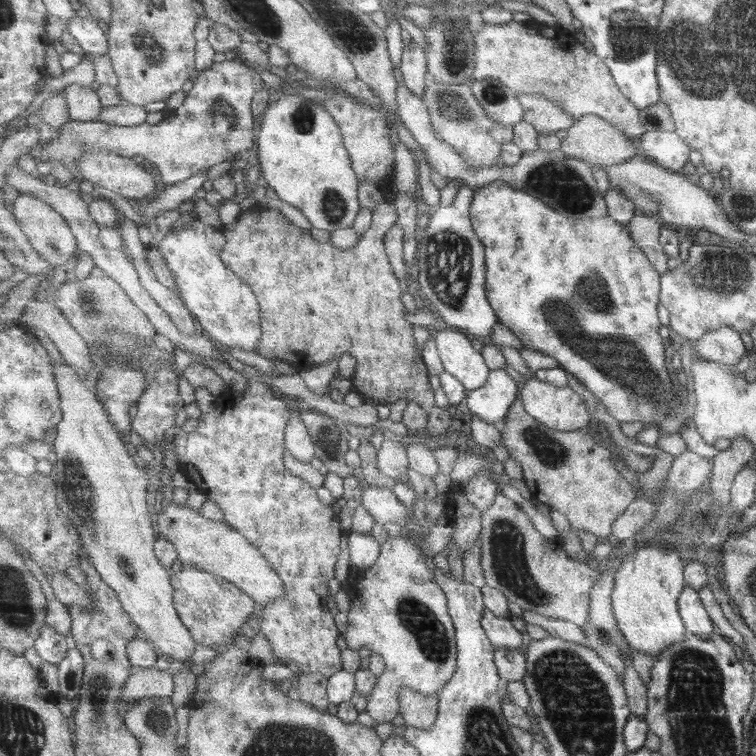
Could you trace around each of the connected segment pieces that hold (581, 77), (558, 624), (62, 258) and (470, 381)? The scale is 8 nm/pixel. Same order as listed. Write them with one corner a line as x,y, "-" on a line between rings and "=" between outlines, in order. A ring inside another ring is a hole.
511,20
500,25
484,23
483,29
473,34
473,40
474,69
472,80
497,78
503,86
515,94
541,93
559,105
573,120
577,120
584,114
598,116
621,131
626,139
634,140
644,133
645,130
639,120
639,109
636,109
620,93
603,62
592,52
587,52
572,34
565,33
557,26
548,27
545,24
=
523,611
519,617
527,624
537,624
537,626
541,626
549,637
561,638
567,642
574,642
575,644
586,644
583,629
576,624
559,619
552,619
531,611
=
19,193
19,196
10,203
10,209
17,215
21,228
28,235
37,252
55,268
61,269
64,264
71,262
71,258
77,256
79,248
76,236
66,218
61,216
49,203
31,194
=
439,326
433,336
438,345
444,367
464,386
465,390
475,390
485,384
489,369
483,364
479,352
475,352
469,340
454,329

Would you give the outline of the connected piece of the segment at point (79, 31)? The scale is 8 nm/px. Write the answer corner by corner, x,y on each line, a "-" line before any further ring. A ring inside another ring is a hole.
80,12
69,22
69,32
78,46
87,55
107,55
110,52
108,34
99,28
96,19
85,12

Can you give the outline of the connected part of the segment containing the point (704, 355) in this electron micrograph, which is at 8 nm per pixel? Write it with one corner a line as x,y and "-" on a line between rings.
729,326
707,331
691,346
701,359
729,366
737,365
746,354
739,333

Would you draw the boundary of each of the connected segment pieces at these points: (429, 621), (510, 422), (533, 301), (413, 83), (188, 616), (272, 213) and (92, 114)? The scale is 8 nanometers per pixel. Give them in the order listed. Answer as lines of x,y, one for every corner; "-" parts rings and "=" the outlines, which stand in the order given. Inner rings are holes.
391,537
382,544
377,562
361,570
363,579
347,586
349,592
349,610
346,613
347,629
342,633
346,648
359,650
367,648
379,654
385,662
383,675
368,696
369,714
376,723
393,722
400,714
400,690
408,686
425,696
439,694
454,677
457,668
456,626
448,609
445,591
437,584
434,572
426,564
419,545
405,537
=
516,398
508,408
503,422
498,425
501,440
507,449
508,456
516,460
522,472
525,486
531,498
547,504
553,510
557,510
568,520
571,529
584,530
596,536
598,542
607,539
610,534
612,522
623,513
625,507
635,498
629,482
620,475
614,457
603,446
595,442
584,429
560,432
550,430
537,423
529,414
525,414
521,399
=
500,180
491,181
475,190
469,205
468,217
472,231
476,234
479,242
483,244
483,254
485,254
487,266
485,287
487,288
488,302
497,319
500,320
500,324
503,324
517,337
522,347
553,358
557,362
557,366
572,374
587,390
590,390
591,394
594,394
595,398
605,406
607,414
615,418
617,422
635,422
635,420
655,422
659,426
659,434
667,434
667,432
675,434
685,427
687,420
692,418
694,413
692,403
683,405
679,399
675,399
665,369
662,338
657,334
660,325
656,312
660,274
657,274
647,257
630,239
626,226
615,222
608,216
578,218
577,220
561,216
538,198
511,189
507,183
=
413,40
404,47
401,72
411,93
423,98
427,90
428,58
425,50
=
183,566
172,575
174,601
181,620
192,632
196,643
211,648
224,648
227,642
232,644
233,638
241,630
249,618
256,618
259,606
241,587
229,582
226,578
210,574
196,567
=
394,162
392,172
390,172
388,180
386,180
386,184
383,186
383,190
381,190
383,193
384,202
380,204
379,206
376,206
375,209
373,209
374,215
373,215
373,222
372,222
371,228
367,232
360,235
360,239
358,240
358,243
353,248
350,248
347,250
337,248
337,246
335,246
330,239
317,241
315,240
315,238
313,238
313,236
311,236
310,231
306,229
298,228
297,226
295,226
295,224
291,224
291,222
283,214
281,214
279,210
257,207
256,209
242,212
240,214
240,217
238,218
238,222
234,222
233,224
228,224
225,227
221,228
223,233
228,238
225,248
222,250
222,254
223,254
223,259
225,260
225,262
229,262
229,264
227,265
233,268
233,272
236,272
236,274
241,274
241,278
245,278
245,282
249,282
249,286
253,286
253,292
257,294
257,298
259,298
259,302
261,302
260,306
261,306
261,313
262,313
262,319
263,319
263,322
261,322
261,327
264,330
264,334
261,337
261,342
259,343
261,344
261,346
257,348
257,353
261,357
264,357
265,359
268,359
268,360
279,359
279,361
285,361
287,362
287,364
293,366
296,372
298,372
300,370
303,371
303,370
311,369
311,367
316,367
317,365
327,364
327,362
331,362
331,360
338,361
339,358
343,356
343,354
349,353
349,355
353,356
356,359
356,369
355,369
355,374
354,374
354,379
353,379
353,384
354,384
353,390
356,391
362,398
368,399
369,402
374,402
375,405
376,404
391,405
391,404
395,404
395,402
399,402
399,400
406,400
407,402
409,401
416,402
417,404
419,404
419,406
422,406
425,410
427,410
427,412
429,412
429,421
428,421
428,426
426,427
426,431
427,433
429,433
429,435
433,439
434,444
437,444
437,443
442,443
443,436
445,436
446,433
448,433
449,426
451,426
452,408
439,407
437,406
437,404
435,404
435,392
433,388
431,388
431,384
429,384
429,376
430,376
429,369
425,365
421,351
419,351
419,348
417,348
417,342
415,342
415,336
413,336
413,326
409,324
409,322
407,322
407,318
405,318
406,310
405,310
404,302
403,300
401,300
401,297
403,297
403,294
405,294
408,287
406,284
402,283
399,278
397,278
397,275
395,274
395,271
393,270
392,263
389,260
388,251
385,248
385,239
384,239
385,235
389,232
389,230
392,229
392,226
395,226
398,224
398,218
400,217
400,215
397,212
396,203
395,203
396,196
398,195
398,192
399,192
398,186
396,185
396,177
395,177
395,172
394,172
395,166
396,166
396,163
=
70,84
64,90
67,97
69,115
75,121
100,120
102,108
101,99
96,92
96,87
79,86

